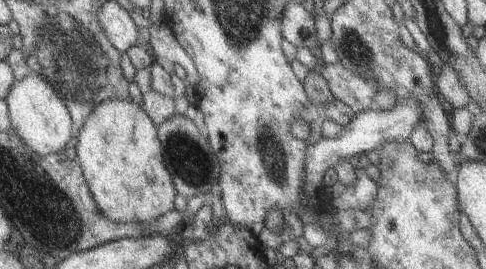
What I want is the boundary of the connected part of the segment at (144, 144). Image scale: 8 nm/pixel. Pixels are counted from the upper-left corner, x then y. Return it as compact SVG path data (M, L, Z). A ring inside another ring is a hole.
M112 99L97 103L75 135L75 159L99 212L116 223L146 222L173 209L174 187L162 162L156 126L134 101Z

